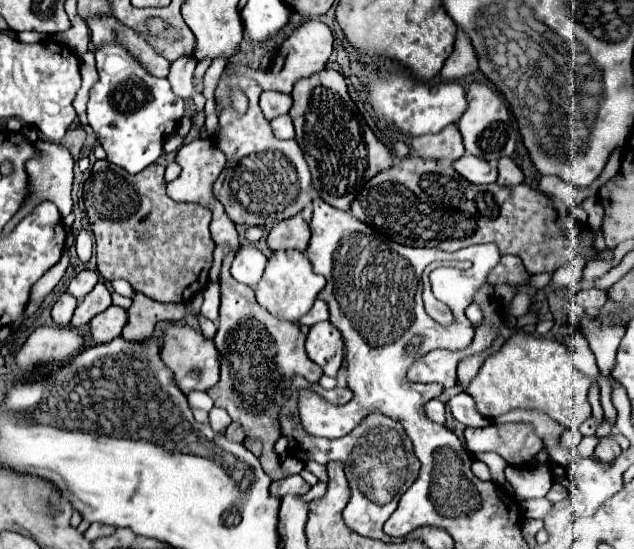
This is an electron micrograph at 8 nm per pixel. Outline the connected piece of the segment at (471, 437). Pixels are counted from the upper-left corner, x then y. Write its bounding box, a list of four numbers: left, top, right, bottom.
[463,423,543,467]

